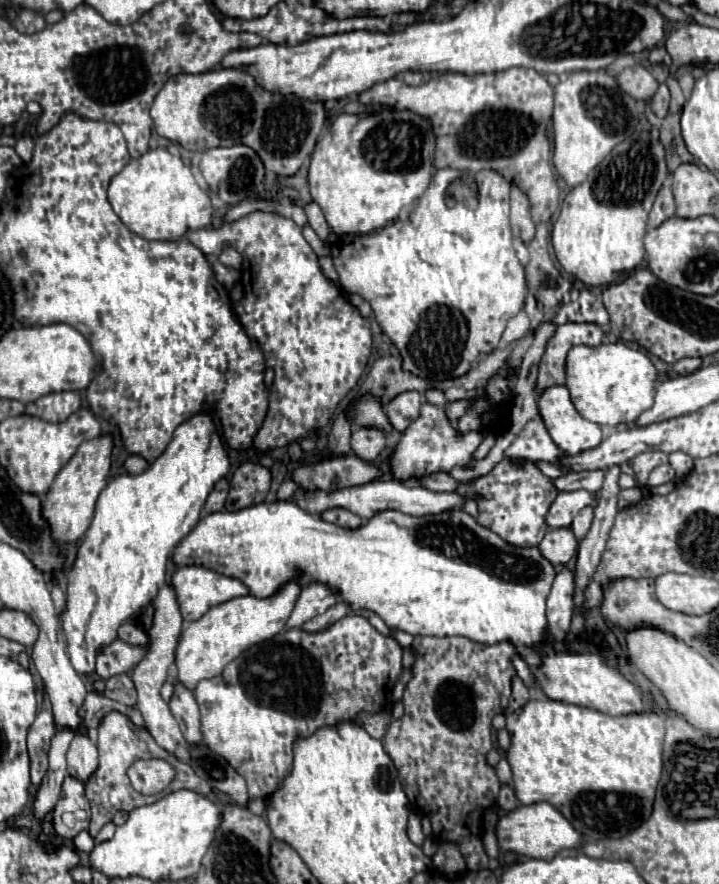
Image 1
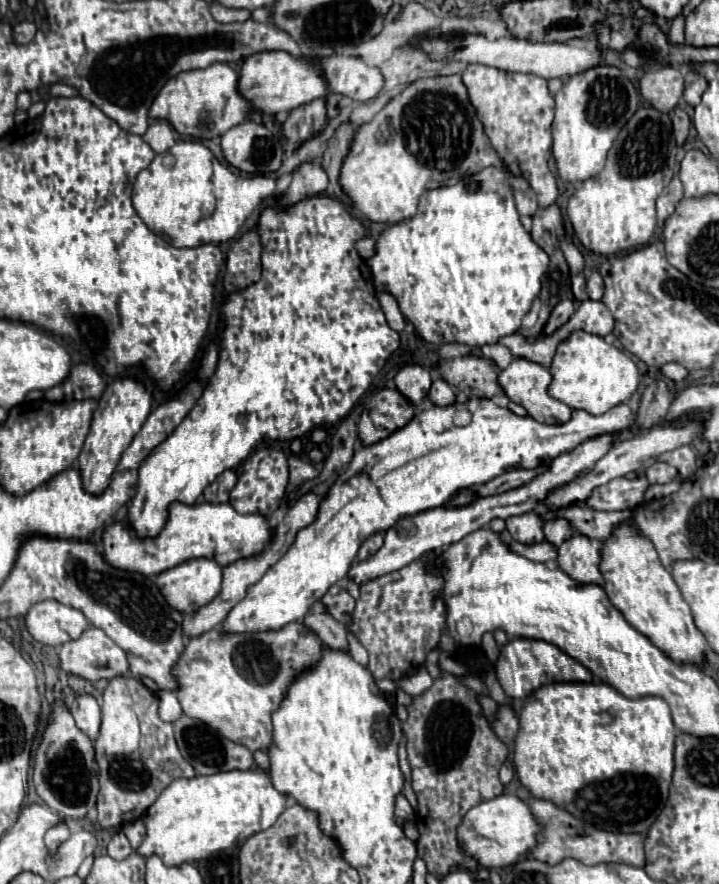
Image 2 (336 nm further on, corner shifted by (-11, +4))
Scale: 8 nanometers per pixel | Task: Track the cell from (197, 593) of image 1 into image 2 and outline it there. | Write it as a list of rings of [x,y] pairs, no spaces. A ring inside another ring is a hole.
[[[192,558],[158,574],[156,584],[174,610],[196,612],[220,592],[222,566],[210,558]]]

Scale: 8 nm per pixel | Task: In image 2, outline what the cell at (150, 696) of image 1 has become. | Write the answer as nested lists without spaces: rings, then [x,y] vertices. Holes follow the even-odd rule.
[[[160,690],[158,700],[160,700],[160,710],[158,712],[160,712],[162,720],[174,722],[174,720],[178,720],[178,716],[182,716],[180,702],[178,702],[178,698],[172,690]]]

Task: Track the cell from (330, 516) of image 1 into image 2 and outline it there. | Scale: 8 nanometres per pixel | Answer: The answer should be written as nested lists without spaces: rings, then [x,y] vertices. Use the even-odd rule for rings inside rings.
[[[374,534],[368,540],[364,540],[364,544],[358,550],[358,560],[368,560],[374,552],[378,552],[378,548],[382,546],[382,540],[384,540],[384,534]]]

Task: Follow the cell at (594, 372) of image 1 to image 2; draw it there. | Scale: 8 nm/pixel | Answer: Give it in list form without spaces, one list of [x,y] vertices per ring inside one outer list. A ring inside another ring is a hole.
[[[576,330],[572,332],[562,344],[558,344],[558,350],[554,354],[554,360],[550,364],[550,374],[552,374],[552,382],[550,382],[550,396],[568,404],[574,410],[586,410],[590,414],[604,414],[610,408],[626,402],[638,388],[638,368],[636,364],[630,360],[630,356],[622,350],[618,350],[612,344],[606,344],[604,338],[588,334],[584,330]]]

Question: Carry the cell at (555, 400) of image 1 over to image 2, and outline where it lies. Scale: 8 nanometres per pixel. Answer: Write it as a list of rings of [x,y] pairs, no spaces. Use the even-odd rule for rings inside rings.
[[[514,358],[510,362],[508,368],[500,370],[498,374],[498,384],[502,384],[502,390],[504,394],[526,408],[528,416],[532,416],[534,420],[538,422],[546,422],[546,424],[562,424],[562,422],[568,422],[570,416],[572,416],[572,410],[560,402],[560,400],[554,400],[550,394],[548,394],[548,384],[552,382],[552,376],[548,372],[548,368],[540,366],[540,364],[534,364],[526,358]]]

